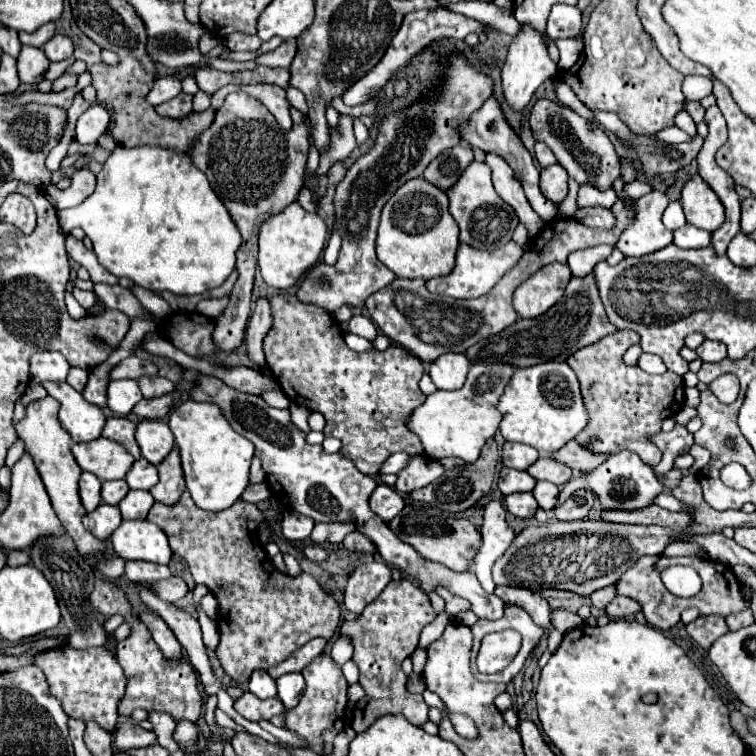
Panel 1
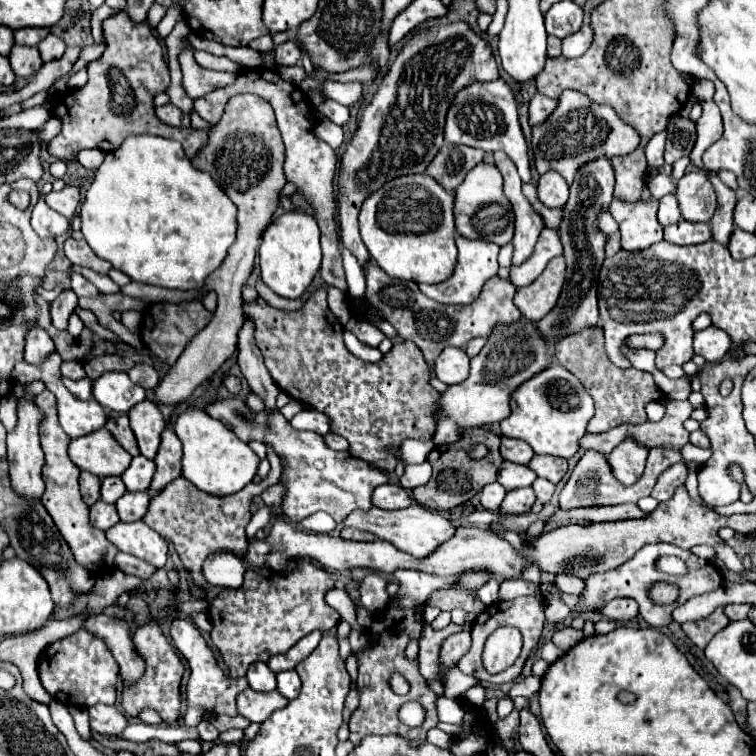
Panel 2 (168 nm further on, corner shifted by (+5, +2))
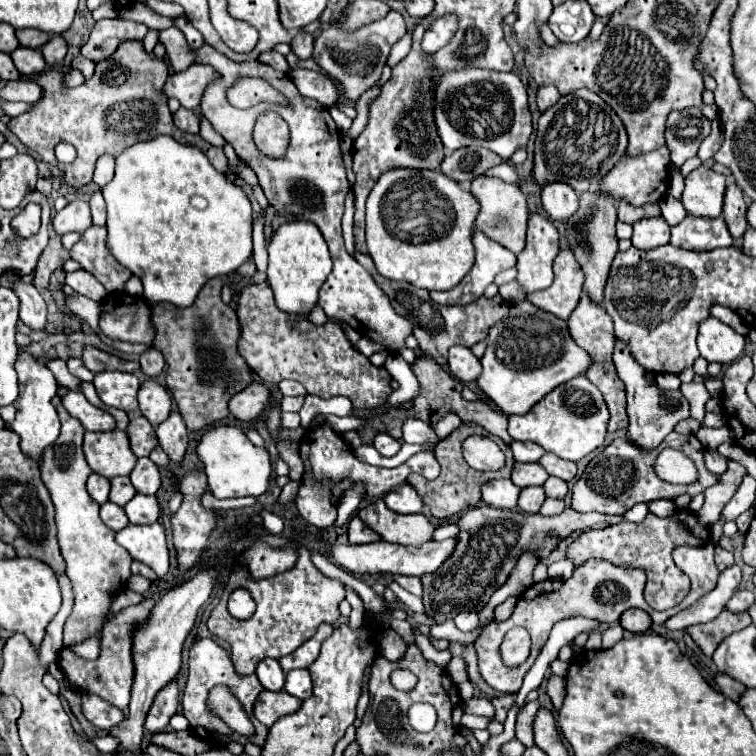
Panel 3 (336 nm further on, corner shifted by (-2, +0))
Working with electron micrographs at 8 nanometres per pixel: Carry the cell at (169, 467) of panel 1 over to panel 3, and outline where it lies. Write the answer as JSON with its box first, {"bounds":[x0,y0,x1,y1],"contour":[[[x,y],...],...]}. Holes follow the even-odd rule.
{"bounds":[155,410,189,464],"contour":[[[173,410],[171,416],[155,432],[159,438],[159,446],[165,450],[171,464],[181,462],[185,458],[185,450],[187,450],[187,442],[189,442],[187,426],[185,426],[181,414],[177,410]]]}

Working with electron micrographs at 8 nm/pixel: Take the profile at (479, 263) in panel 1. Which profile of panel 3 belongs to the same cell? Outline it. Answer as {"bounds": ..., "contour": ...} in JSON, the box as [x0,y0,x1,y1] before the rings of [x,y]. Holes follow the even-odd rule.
{"bounds":[431,230,517,304],"contour":[[[475,230],[473,232],[473,246],[475,246],[475,264],[469,270],[469,274],[465,276],[465,280],[461,280],[461,284],[457,284],[455,288],[447,290],[447,292],[431,292],[431,300],[437,304],[471,304],[475,300],[479,300],[485,294],[485,288],[493,282],[493,278],[515,266],[517,256],[513,252],[509,252],[507,248],[503,248],[501,244],[497,244],[495,240],[489,240],[483,232]]]}

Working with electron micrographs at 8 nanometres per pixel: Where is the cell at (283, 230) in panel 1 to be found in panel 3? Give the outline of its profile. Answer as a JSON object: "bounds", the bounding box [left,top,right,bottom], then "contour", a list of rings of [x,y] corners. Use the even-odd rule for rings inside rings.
{"bounds":[267,222,331,314],"contour":[[[287,222],[279,226],[267,246],[269,268],[267,280],[273,288],[275,302],[281,310],[293,314],[307,314],[317,304],[317,292],[331,274],[331,256],[323,234],[313,222]]]}

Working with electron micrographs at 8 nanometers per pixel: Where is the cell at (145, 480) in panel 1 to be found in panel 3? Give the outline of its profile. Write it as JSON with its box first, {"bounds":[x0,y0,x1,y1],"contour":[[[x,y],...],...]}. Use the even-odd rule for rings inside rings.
{"bounds":[131,458,161,496],"contour":[[[139,458],[137,466],[131,472],[131,482],[139,494],[155,496],[161,486],[159,468],[149,458]]]}

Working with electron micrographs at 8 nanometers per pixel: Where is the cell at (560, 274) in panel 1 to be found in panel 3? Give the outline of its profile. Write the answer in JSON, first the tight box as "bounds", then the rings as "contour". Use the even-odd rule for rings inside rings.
{"bounds":[527,248,583,320],"contour":[[[569,248],[557,254],[553,262],[553,272],[555,272],[553,284],[545,290],[529,294],[527,300],[545,312],[553,312],[557,318],[567,320],[579,302],[583,286],[581,268]]]}

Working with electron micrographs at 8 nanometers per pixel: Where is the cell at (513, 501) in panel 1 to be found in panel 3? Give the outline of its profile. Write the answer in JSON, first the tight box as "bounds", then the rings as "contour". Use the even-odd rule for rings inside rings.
{"bounds":[519,486,545,514],"contour":[[[541,486],[525,488],[519,494],[519,510],[527,512],[527,514],[535,514],[535,512],[539,512],[543,500],[545,500],[545,492]]]}

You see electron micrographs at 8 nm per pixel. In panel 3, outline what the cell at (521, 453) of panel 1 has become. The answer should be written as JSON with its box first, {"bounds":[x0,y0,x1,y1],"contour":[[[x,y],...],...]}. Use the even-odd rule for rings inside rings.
{"bounds":[511,442,545,462],"contour":[[[513,442],[511,450],[517,462],[539,462],[539,458],[545,454],[545,450],[533,442]]]}

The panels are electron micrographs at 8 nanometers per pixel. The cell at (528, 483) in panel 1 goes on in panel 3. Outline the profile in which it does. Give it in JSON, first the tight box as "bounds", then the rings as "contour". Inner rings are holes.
{"bounds":[511,462,549,488],"contour":[[[515,462],[513,472],[511,472],[511,482],[515,486],[519,486],[519,488],[541,486],[547,478],[549,478],[549,474],[545,472],[545,468],[541,464],[521,464],[521,462]]]}

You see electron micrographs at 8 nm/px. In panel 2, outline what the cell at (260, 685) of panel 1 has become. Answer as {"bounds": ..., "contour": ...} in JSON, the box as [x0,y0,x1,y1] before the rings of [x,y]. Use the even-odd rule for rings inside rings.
{"bounds":[246,662,276,692],"contour":[[[254,662],[248,668],[246,678],[248,678],[252,690],[258,690],[258,692],[276,690],[276,674],[266,666],[266,662]]]}

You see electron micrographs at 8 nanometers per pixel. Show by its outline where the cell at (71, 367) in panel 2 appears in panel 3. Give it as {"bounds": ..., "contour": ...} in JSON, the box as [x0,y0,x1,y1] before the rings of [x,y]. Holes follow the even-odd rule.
{"bounds":[67,358,93,382],"contour":[[[69,358],[69,360],[67,360],[67,366],[69,366],[69,372],[71,372],[73,376],[81,378],[83,382],[91,382],[91,380],[93,380],[93,374],[85,368],[85,364],[83,364],[81,358]]]}

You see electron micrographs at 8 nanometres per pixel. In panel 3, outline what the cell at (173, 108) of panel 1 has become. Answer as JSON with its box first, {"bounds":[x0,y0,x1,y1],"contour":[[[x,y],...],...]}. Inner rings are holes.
{"bounds":[173,108,199,134],"contour":[[[179,108],[175,114],[173,114],[173,122],[179,130],[183,132],[189,132],[189,134],[197,134],[199,132],[199,118],[193,110],[187,110],[187,108]]]}

